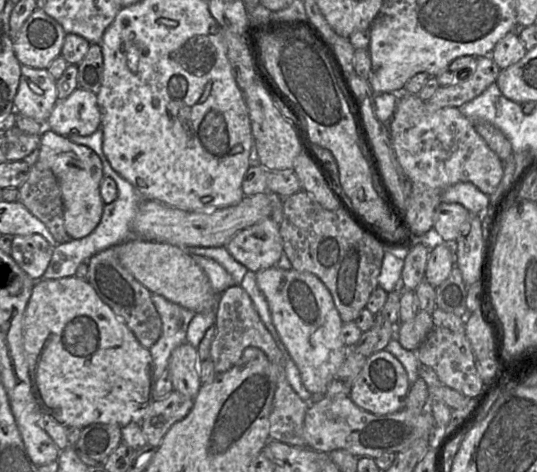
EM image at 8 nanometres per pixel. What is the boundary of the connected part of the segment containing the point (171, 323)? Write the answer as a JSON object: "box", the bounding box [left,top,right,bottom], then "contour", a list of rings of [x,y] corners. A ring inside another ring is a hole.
{"box":[149,294,196,380],"contour":[[[152,294],[151,300],[162,322],[161,336],[149,349],[153,361],[153,377],[157,380],[168,369],[172,351],[186,342],[189,323],[196,313],[157,294]]]}

